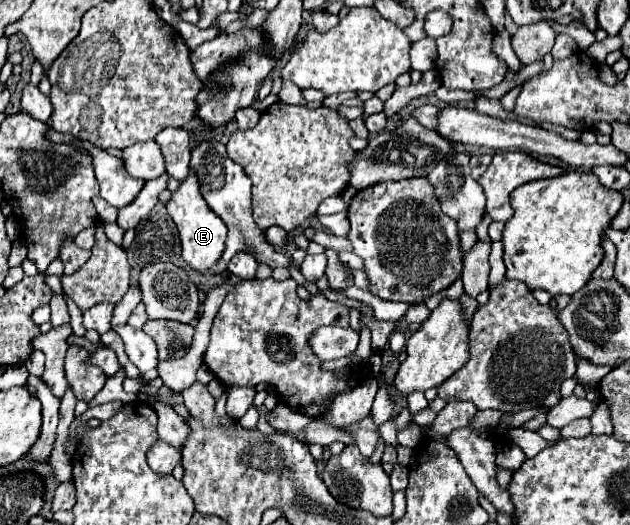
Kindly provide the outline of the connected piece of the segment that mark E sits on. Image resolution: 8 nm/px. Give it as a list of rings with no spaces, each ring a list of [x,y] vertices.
[[[194,173],[188,175],[188,179],[184,179],[180,183],[180,189],[176,193],[172,193],[172,201],[166,205],[172,221],[178,227],[180,233],[180,243],[182,243],[182,259],[194,269],[194,271],[208,271],[212,269],[218,259],[224,253],[226,247],[226,235],[228,235],[228,227],[226,223],[222,223],[222,219],[218,215],[214,215],[214,211],[210,211],[210,207],[206,207],[206,201],[202,199],[200,193],[200,185]]]

